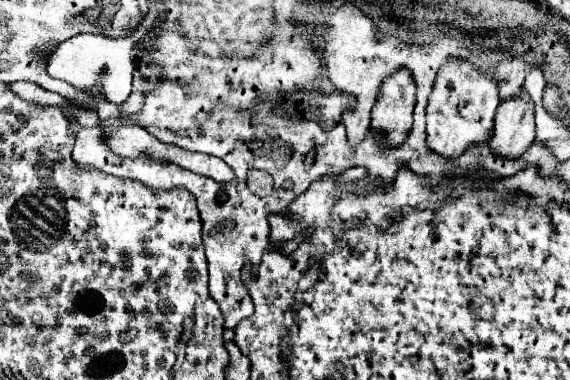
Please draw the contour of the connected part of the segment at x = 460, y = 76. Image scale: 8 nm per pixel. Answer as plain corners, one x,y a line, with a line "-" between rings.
453,59
441,67
427,105
427,147
447,159
457,159
469,147
485,143
499,107
497,83
471,63

